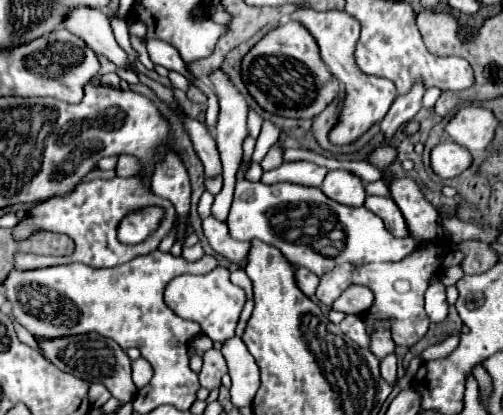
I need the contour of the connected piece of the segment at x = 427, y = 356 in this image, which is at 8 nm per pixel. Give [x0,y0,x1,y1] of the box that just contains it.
[422,334,458,360]

